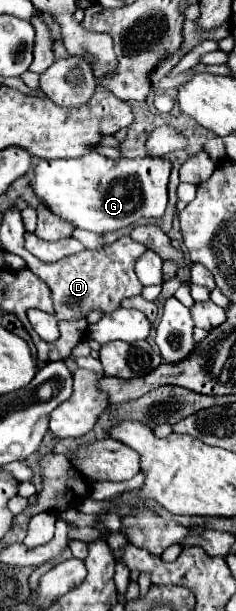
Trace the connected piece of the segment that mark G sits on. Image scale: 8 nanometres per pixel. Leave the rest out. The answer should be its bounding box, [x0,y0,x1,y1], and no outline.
[32,153,172,233]

